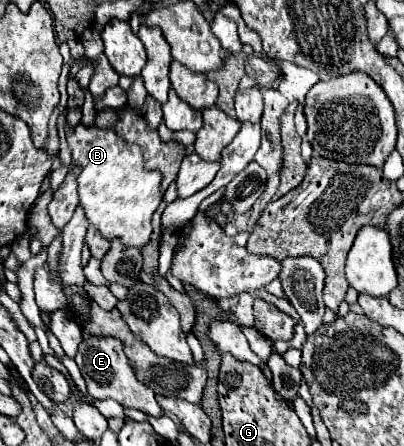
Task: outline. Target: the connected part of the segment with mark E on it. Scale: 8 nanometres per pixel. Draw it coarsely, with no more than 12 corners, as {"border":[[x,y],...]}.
{"border":[[117,339],[81,341],[75,363],[87,391],[163,415],[133,375]]}

